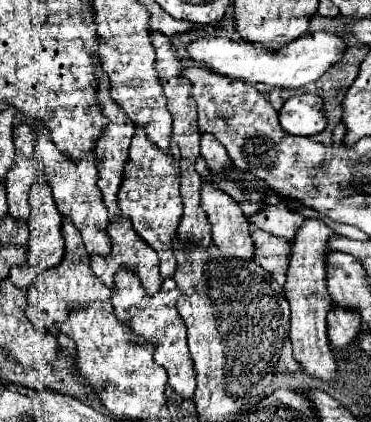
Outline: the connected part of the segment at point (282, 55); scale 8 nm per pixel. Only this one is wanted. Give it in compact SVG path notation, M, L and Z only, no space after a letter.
M315 31L313 37L311 35L299 37L289 45L285 45L281 51L269 51L263 47L255 47L253 43L245 43L245 41L237 43L227 37L205 35L191 41L185 49L195 63L205 65L219 75L227 75L247 83L265 83L271 87L295 89L295 87L305 87L311 81L317 81L331 65L335 65L341 59L345 43L341 37L329 31Z

